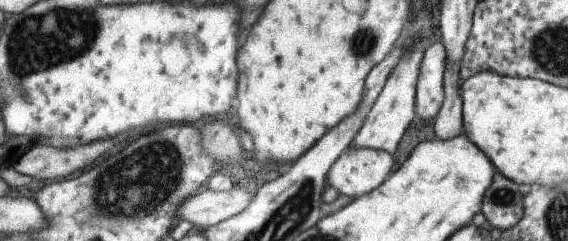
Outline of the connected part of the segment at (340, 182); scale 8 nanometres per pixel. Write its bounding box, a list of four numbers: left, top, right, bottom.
[325,147,393,198]

